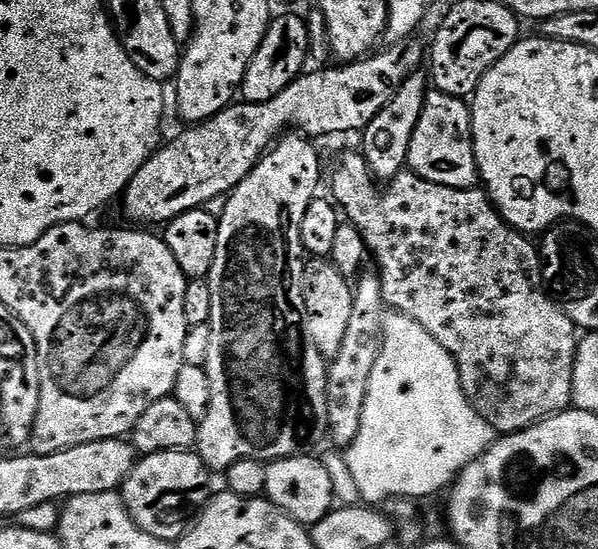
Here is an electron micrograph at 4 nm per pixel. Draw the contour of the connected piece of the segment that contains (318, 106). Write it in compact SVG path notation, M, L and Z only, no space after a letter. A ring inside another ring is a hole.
M414 36L405 37L398 43L388 44L384 53L372 52L360 60L340 64L340 69L327 69L324 73L304 71L296 81L289 83L289 87L285 87L285 91L265 103L232 103L198 127L187 127L180 137L173 138L167 146L164 144L156 148L123 190L121 202L123 201L123 209L131 220L128 222L142 223L147 227L162 226L185 211L201 209L210 206L210 201L218 202L226 198L247 178L249 171L257 167L264 153L288 131L298 131L311 139L331 137L334 133L358 134L366 125L373 123L380 111L395 98L395 92L401 87L401 83L424 68L425 47L423 51L422 43L415 40Z

